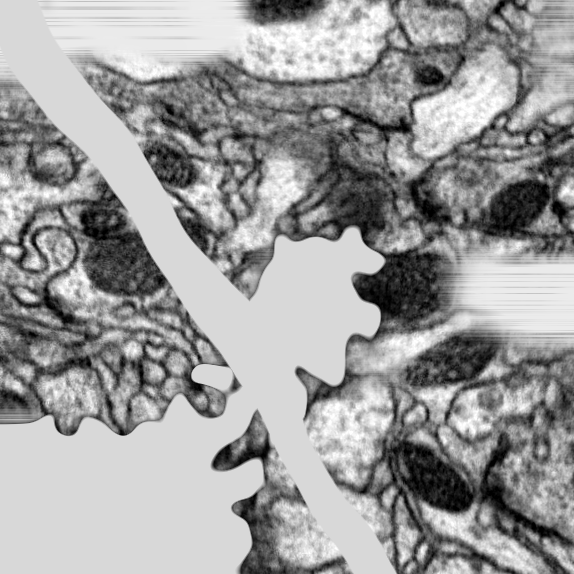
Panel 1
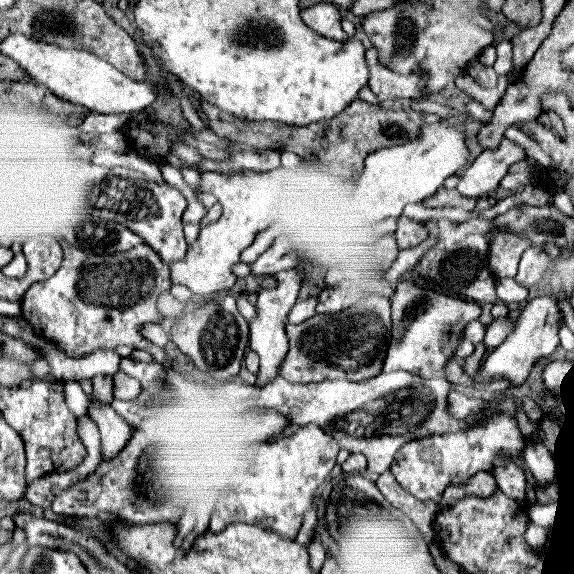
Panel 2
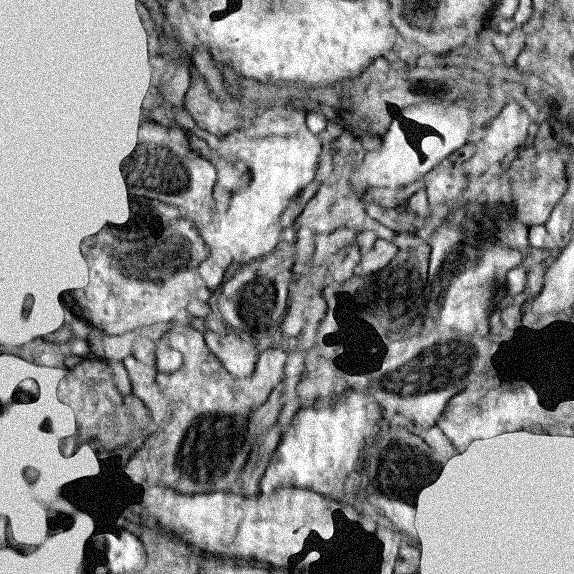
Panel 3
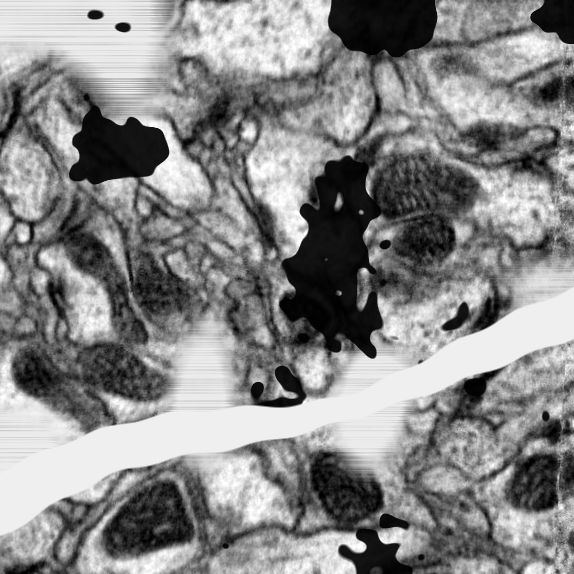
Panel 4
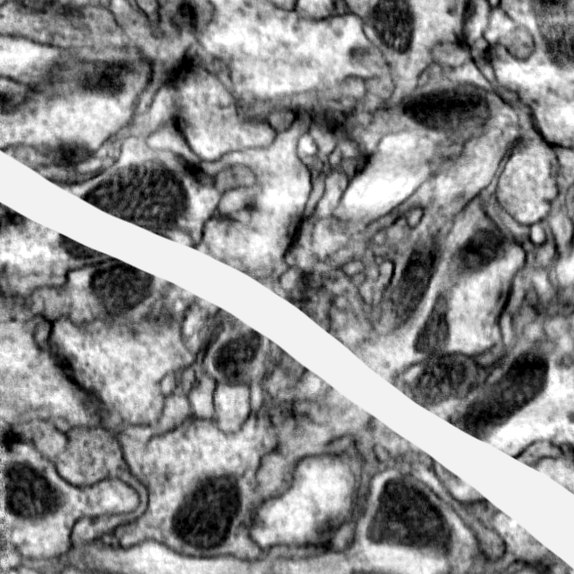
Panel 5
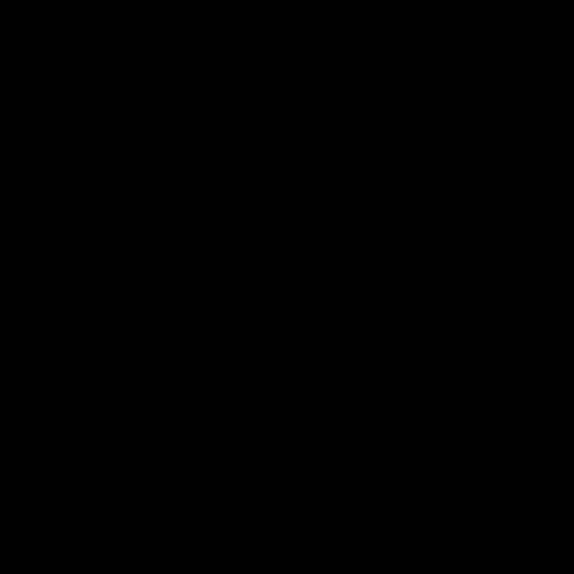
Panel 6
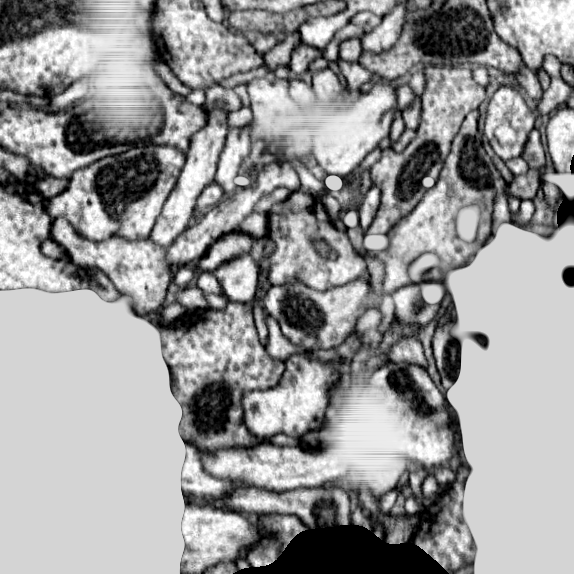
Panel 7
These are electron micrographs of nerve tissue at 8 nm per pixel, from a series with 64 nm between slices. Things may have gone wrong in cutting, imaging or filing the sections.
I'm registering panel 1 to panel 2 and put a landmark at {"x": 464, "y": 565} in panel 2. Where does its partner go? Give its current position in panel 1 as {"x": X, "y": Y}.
{"x": 522, "y": 513}

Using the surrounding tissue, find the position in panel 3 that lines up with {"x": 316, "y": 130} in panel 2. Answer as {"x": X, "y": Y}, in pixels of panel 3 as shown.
{"x": 341, "y": 91}

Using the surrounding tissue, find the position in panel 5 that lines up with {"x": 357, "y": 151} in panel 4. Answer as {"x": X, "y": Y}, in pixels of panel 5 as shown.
{"x": 200, "y": 165}

